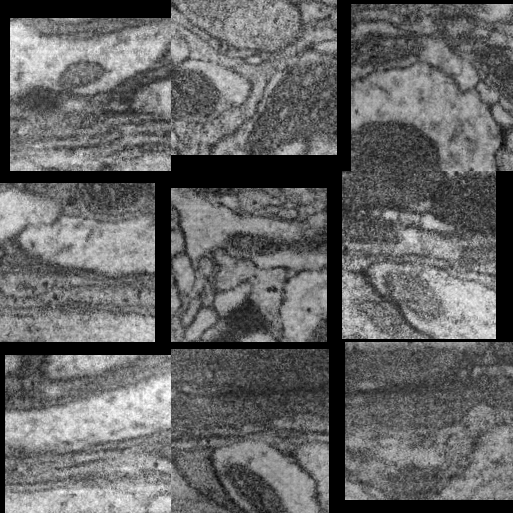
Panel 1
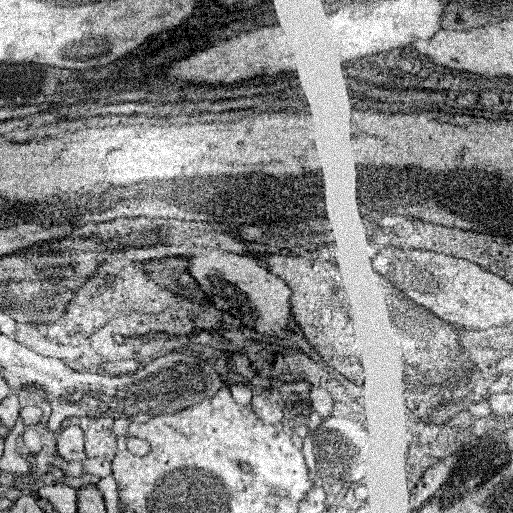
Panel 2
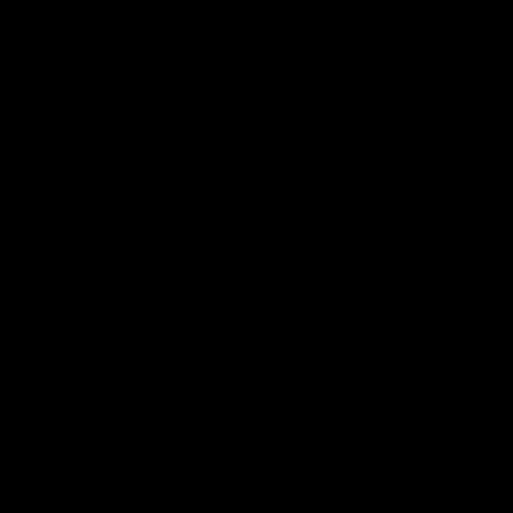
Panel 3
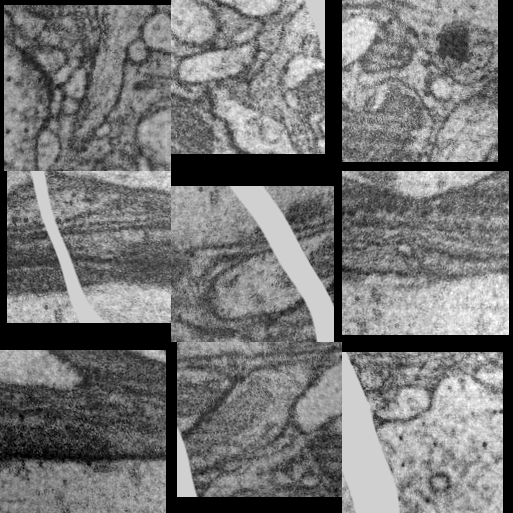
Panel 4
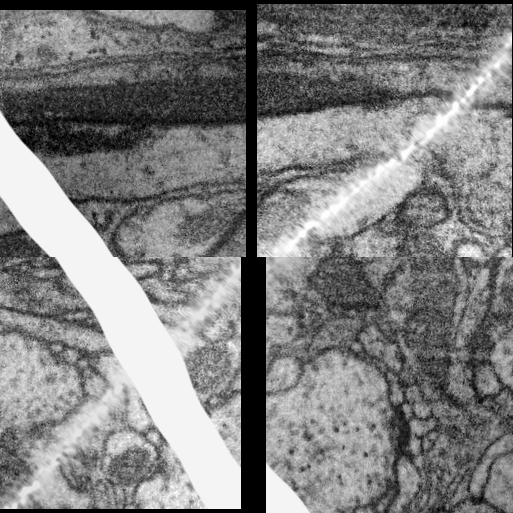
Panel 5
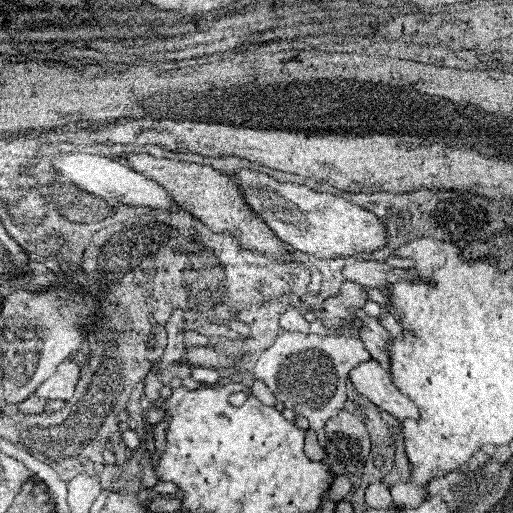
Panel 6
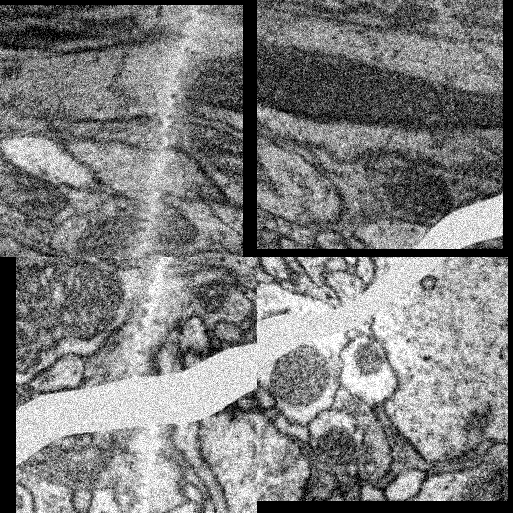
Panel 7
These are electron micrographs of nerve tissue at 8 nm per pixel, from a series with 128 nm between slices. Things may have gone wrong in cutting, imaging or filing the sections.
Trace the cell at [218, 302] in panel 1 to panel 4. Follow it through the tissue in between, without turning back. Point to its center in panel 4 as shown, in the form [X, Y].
[75, 87]

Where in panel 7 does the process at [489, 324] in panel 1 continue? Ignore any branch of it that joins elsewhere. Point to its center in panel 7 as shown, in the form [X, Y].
[292, 191]

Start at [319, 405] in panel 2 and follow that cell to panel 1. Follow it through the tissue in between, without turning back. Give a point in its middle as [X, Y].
[179, 50]

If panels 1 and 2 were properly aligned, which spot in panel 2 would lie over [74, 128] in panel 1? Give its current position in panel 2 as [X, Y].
[46, 114]

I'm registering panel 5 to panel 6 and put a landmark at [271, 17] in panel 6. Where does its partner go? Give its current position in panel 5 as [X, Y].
[261, 8]

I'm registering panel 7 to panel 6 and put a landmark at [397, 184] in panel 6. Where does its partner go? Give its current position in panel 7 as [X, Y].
[381, 169]

